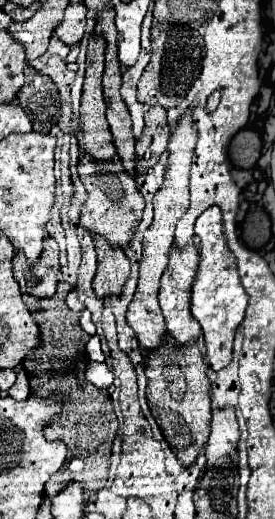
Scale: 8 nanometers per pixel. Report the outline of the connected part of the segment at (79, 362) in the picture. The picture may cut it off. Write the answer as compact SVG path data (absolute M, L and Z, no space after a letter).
M67 282L57 284L57 292L51 298L35 298L31 294L23 294L23 302L29 308L33 320L39 326L41 344L37 350L25 356L23 368L29 376L31 396L47 398L59 396L63 400L63 412L51 420L45 428L47 440L63 440L67 444L67 460L51 478L71 478L85 486L85 498L101 490L109 472L111 458L111 442L117 434L117 416L113 412L113 404L109 392L105 388L95 388L85 378L85 368L89 364L85 344L89 342L89 334L79 326L79 312L71 312L65 304L71 286Z

